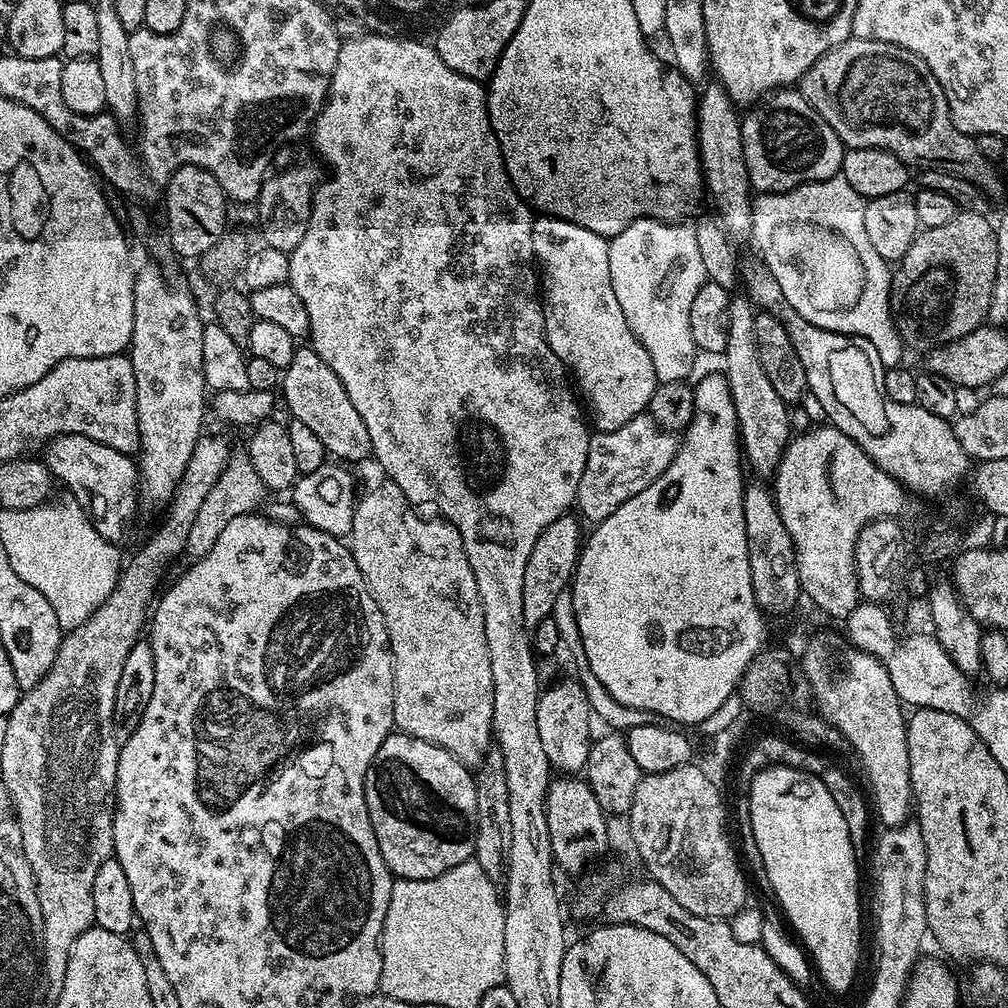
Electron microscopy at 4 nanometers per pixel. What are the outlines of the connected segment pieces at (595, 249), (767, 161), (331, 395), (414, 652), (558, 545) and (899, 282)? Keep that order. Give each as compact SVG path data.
M543 214L533 219L532 237L535 263L542 273L546 342L565 364L582 396L584 391L583 399L586 404L588 399L596 415L595 427L602 432L618 430L647 409L658 381L646 346L634 338L634 330L626 326L626 314L614 298L608 240L594 230Z
M777 90L751 105L743 117L746 170L757 193L788 192L801 184L830 180L844 167L846 145L796 90Z
M297 347L294 358L290 358L290 366L283 369L283 388L283 407L285 404L292 411L292 420L303 422L316 435L329 457L353 466L352 464L358 463L359 460L372 456L370 430L366 430L362 414L354 410L354 402L350 402L350 394L346 394L346 386L342 386L338 374L334 374L334 370L330 370L330 366L326 366L326 362L318 358L312 347Z
M383 482L377 488L372 488L364 497L355 501L353 510L353 526L350 535L350 547L353 558L358 562L358 570L362 570L364 581L368 584L370 594L378 606L384 619L388 648L392 652L392 669L394 670L394 714L393 725L407 736L422 738L442 750L446 750L454 758L458 758L465 766L475 766L482 762L493 743L492 715L494 714L494 678L490 674L490 650L486 650L486 626L484 625L484 607L480 605L478 586L474 578L474 570L466 558L464 539L458 534L453 524L443 518L427 520L419 516L417 509L409 502L402 490L391 482Z
M565 514L550 522L550 526L542 530L538 542L534 542L534 550L530 550L530 562L526 562L526 574L522 582L522 618L525 629L536 628L544 616L550 616L554 602L558 602L558 598L569 591L582 547L581 521L573 516Z
M960 210L949 224L917 232L914 242L910 242L910 250L906 250L904 257L895 265L890 306L896 333L905 349L913 348L916 352L927 354L934 348L970 334L987 321L984 319L989 319L988 307L994 294L994 274L998 272L998 242L993 221L988 221L986 217L984 212Z

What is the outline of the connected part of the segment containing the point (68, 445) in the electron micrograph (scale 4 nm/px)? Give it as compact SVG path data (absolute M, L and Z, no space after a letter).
M78 434L57 436L48 441L46 451L48 471L72 491L71 499L84 509L94 530L110 542L120 542L138 509L137 461L127 452L119 452Z

